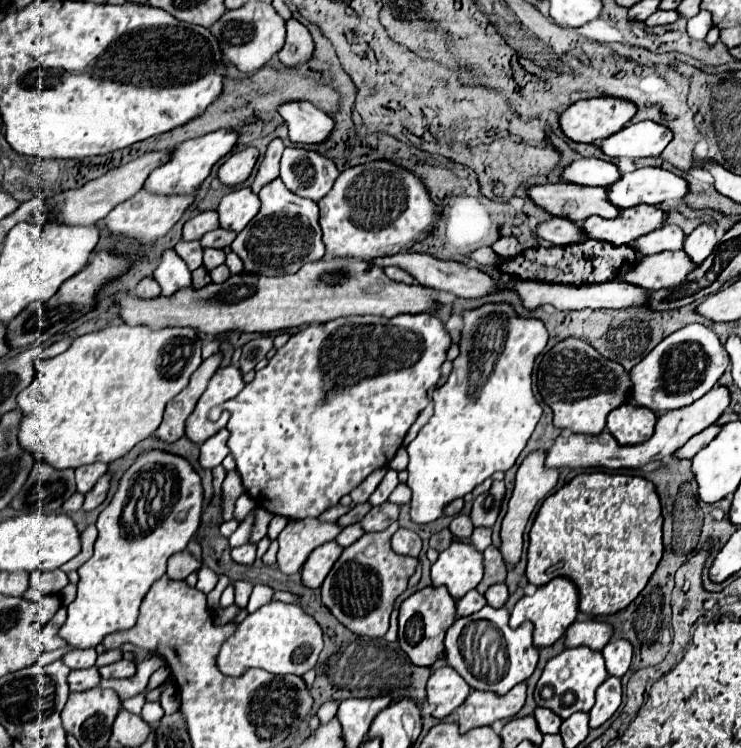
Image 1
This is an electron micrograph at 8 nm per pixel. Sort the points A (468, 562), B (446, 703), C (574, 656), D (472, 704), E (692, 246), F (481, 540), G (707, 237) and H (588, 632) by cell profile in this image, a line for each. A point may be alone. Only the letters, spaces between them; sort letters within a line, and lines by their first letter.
A
B
C
D
E G
F
H

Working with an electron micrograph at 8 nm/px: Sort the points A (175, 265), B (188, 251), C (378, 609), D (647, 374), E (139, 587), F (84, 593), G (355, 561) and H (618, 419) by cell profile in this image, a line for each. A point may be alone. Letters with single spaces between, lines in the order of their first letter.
A
B
C G
D
E F
H

